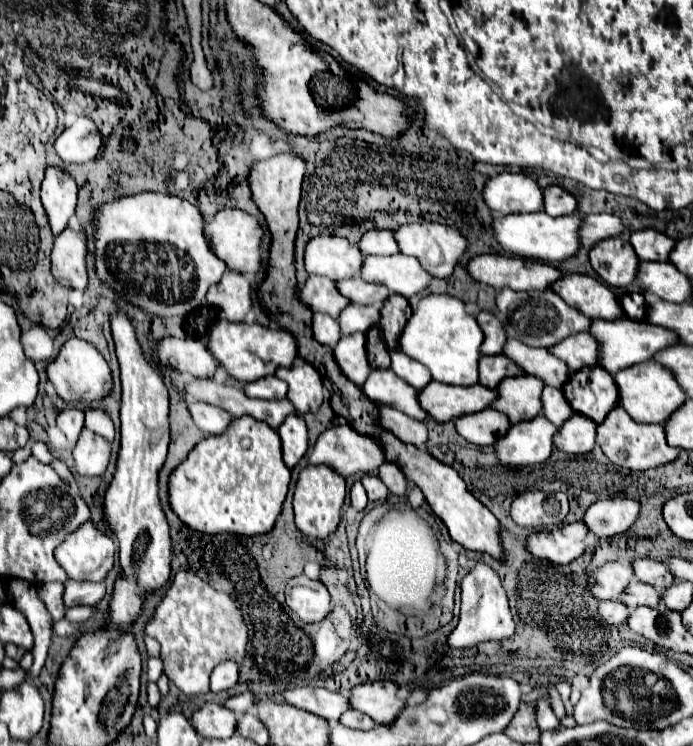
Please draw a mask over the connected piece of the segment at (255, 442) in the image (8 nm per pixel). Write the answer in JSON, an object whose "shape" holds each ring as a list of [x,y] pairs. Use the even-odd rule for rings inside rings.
{"shape":[[[298,414],[284,418],[278,432],[266,422],[250,416],[232,418],[224,434],[206,436],[170,474],[170,506],[186,526],[204,534],[266,534],[272,530],[282,510],[290,484],[288,468],[292,468],[306,450],[308,430],[304,418]],[[280,452],[284,454],[284,460],[280,458]]]}

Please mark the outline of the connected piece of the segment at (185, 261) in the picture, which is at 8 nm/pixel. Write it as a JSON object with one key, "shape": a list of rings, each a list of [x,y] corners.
{"shape":[[[140,192],[124,198],[104,202],[94,210],[94,270],[98,278],[108,284],[116,294],[126,298],[150,316],[186,316],[204,302],[204,294],[226,272],[224,262],[212,254],[208,240],[202,234],[202,216],[196,206],[172,194]]]}

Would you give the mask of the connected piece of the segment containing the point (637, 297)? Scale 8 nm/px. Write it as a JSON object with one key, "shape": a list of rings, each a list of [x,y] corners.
{"shape":[[[622,294],[620,296],[620,306],[624,310],[624,314],[632,320],[644,320],[644,310],[646,310],[646,302],[642,294]]]}

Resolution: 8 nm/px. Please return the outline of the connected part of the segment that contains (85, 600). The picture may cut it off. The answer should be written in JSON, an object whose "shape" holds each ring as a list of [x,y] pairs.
{"shape":[[[66,580],[64,582],[64,606],[94,606],[98,600],[102,600],[106,588],[104,582],[76,582]]]}

